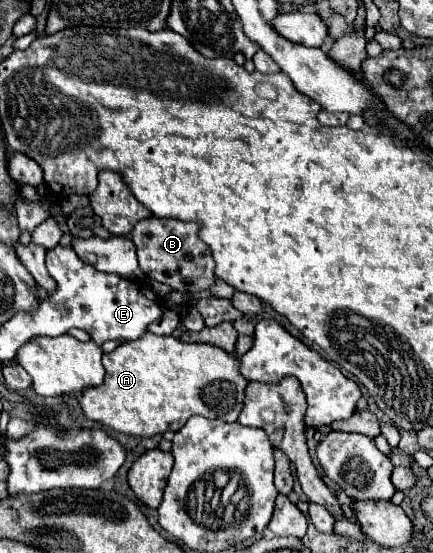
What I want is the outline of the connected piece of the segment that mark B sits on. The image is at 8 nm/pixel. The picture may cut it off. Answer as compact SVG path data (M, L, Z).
M148 217L136 223L132 229L132 241L136 245L138 265L140 269L160 281L170 285L180 293L200 293L206 291L214 283L214 259L210 247L198 235L200 223L184 223L178 219L160 219Z

